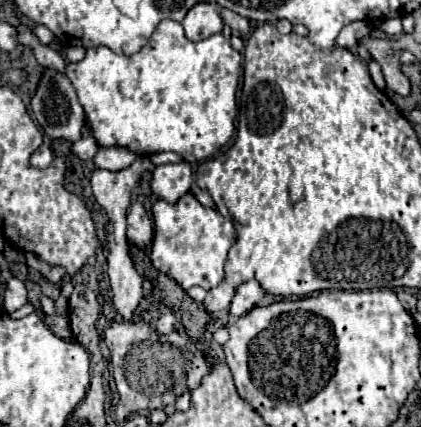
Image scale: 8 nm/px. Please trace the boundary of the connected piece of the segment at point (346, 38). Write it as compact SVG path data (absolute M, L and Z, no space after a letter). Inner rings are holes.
M350 22L346 28L342 28L342 32L338 34L336 42L342 48L354 48L368 34L370 34L370 28L368 28L366 22Z

